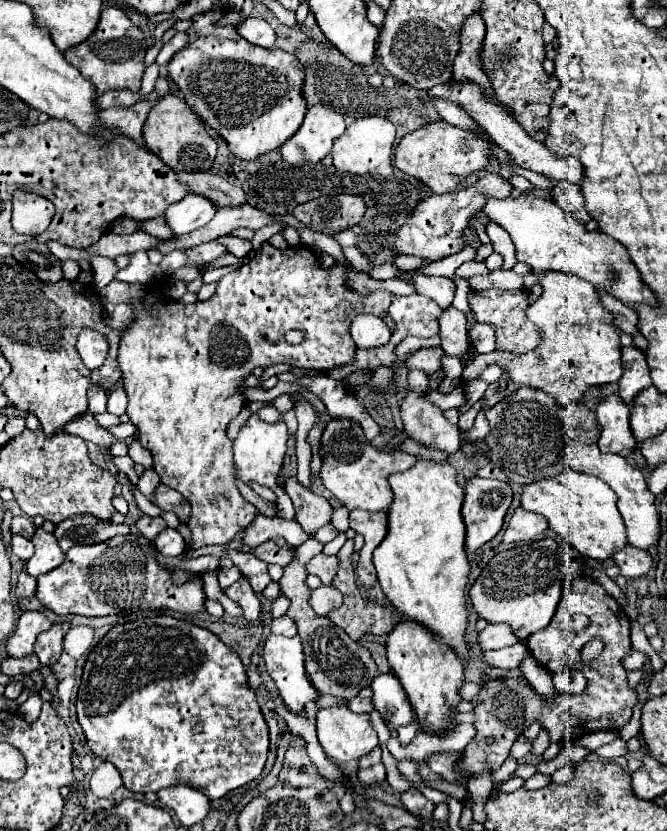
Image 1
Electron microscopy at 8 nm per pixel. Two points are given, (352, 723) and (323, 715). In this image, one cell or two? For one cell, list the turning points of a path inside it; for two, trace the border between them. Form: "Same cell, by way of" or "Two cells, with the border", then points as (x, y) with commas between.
Same cell, by way of (337, 717)

